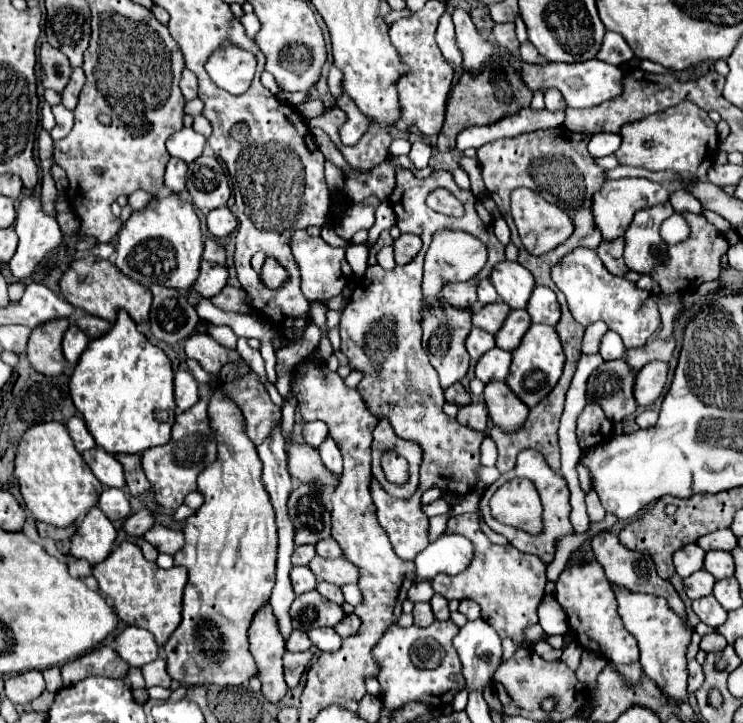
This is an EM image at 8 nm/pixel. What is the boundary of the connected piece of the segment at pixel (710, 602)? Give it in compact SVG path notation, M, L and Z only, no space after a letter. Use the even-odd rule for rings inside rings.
M707 596L693 602L693 612L699 616L701 622L705 622L711 628L719 628L727 620L725 608L715 600L715 596Z

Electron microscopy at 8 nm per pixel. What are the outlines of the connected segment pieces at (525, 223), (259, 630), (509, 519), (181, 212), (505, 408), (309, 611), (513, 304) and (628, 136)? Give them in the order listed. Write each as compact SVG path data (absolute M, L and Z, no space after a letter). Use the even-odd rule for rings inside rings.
M517 188L511 194L511 214L513 214L515 226L519 230L519 238L525 246L525 250L531 252L533 256L541 256L541 254L555 250L555 246L559 246L573 234L573 222L569 218L569 214L565 210L561 210L559 206L549 204L547 200L543 200L539 194L535 194L529 188Z
M271 604L263 606L255 620L249 626L249 646L251 654L257 662L259 680L263 684L263 694L269 702L279 704L279 700L287 692L287 684L283 680L283 664L281 656L285 654L285 638L279 634L277 618L271 610Z
M513 478L505 482L489 502L491 514L509 526L525 528L531 534L541 532L541 500L529 480Z
M179 194L153 198L143 210L133 212L119 230L115 264L123 274L141 282L161 284L167 288L191 288L199 276L199 262L203 252L201 222L189 202L181 202Z
M495 380L485 386L485 404L493 424L501 426L505 432L521 428L529 414L529 408L511 394L511 388L503 380Z
M315 590L299 594L291 604L291 626L293 630L311 630L317 626L335 626L345 612L339 604L329 602Z
M503 260L491 272L491 282L499 294L499 298L509 308L525 308L531 290L535 288L533 276L519 262Z
M681 102L659 114L651 114L643 120L629 122L619 130L622 143L615 152L621 165L641 166L647 170L675 170L703 180L713 164L713 154L719 146L715 122L697 104ZM651 144L651 148L647 148Z

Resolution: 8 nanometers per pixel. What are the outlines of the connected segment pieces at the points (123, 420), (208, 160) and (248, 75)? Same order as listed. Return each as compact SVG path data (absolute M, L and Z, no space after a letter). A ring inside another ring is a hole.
M119 310L111 330L89 342L69 378L69 390L95 444L107 452L137 454L169 442L175 420L171 360L137 330L125 310Z
M199 156L189 164L187 190L193 196L193 204L203 212L225 206L231 196L225 168L215 156Z
M237 46L217 48L205 64L211 80L229 94L243 94L255 74L255 56Z

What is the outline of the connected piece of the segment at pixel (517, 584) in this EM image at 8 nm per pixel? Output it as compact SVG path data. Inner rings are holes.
M479 514L451 516L445 534L463 534L469 538L475 546L475 558L471 560L471 566L463 570L463 574L437 574L433 578L433 590L447 600L475 600L481 606L481 618L495 628L501 638L511 638L521 648L525 644L525 628L537 624L535 608L545 596L543 588L547 582L545 564L531 554L519 552L511 544L493 544L479 528Z

